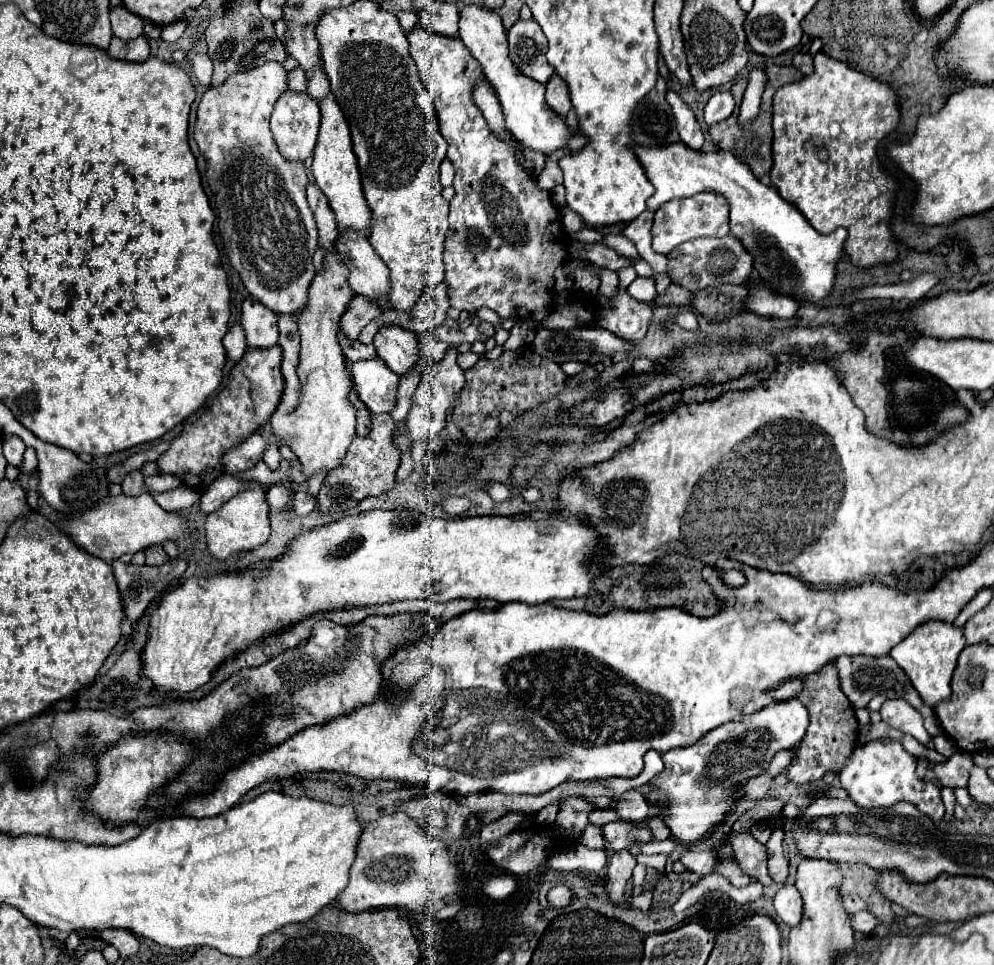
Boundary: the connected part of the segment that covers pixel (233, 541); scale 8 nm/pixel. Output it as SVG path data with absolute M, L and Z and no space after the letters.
M251 482L245 490L229 498L221 508L207 516L205 530L209 552L217 560L227 560L231 554L247 552L261 546L269 538L269 504L265 500L265 488L257 482Z

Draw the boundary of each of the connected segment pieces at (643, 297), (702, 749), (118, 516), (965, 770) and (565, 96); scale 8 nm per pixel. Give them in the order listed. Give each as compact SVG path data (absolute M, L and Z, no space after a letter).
M641 276L631 282L631 286L627 288L627 292L629 292L629 296L635 298L637 302L645 302L645 304L653 302L653 298L655 298L655 294L657 294L655 282L653 282L651 278L641 278Z
M797 698L773 702L755 714L727 722L687 748L665 752L661 756L665 770L649 780L655 792L649 792L647 800L663 810L663 820L677 840L695 844L733 812L737 792L749 778L765 772L777 752L791 750L801 742L807 726L807 708Z
M151 494L141 496L107 496L99 504L91 506L83 514L67 518L63 524L63 532L69 534L69 538L83 548L85 552L103 558L105 562L113 562L119 556L131 552L145 550L153 544L161 544L165 540L177 540L179 536L187 534L187 520L163 510Z
M955 752L945 764L931 764L937 780L949 788L967 788L973 758L967 752Z
M555 74L549 82L547 82L547 104L557 112L557 114L567 114L571 110L571 98L569 98L569 90L567 84L563 82L563 78L559 78L559 74Z

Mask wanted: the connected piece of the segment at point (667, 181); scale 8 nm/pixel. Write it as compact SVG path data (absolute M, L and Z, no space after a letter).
M681 142L651 148L635 144L633 152L649 182L655 186L655 194L647 200L649 210L657 210L673 198L697 192L717 192L729 200L731 234L753 254L755 270L767 286L779 290L779 294L791 294L793 298L799 298L799 302L819 304L827 298L835 280L835 264L843 252L843 228L825 236L819 234L797 208L783 200L775 188L761 184L751 170L729 152L691 152Z

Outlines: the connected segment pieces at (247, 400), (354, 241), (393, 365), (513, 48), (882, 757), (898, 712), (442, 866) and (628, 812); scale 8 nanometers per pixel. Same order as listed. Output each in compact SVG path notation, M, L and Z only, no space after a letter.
M281 346L271 348L247 348L243 358L233 366L229 384L219 392L205 410L173 440L171 448L157 460L161 474L177 474L195 492L203 492L221 472L221 456L231 446L239 444L249 432L257 430L273 412L281 400L283 376L281 376Z
M341 230L335 242L335 250L339 250L339 256L343 256L343 262L349 268L347 282L353 292L375 300L387 300L387 266L371 248L367 234L355 230Z
M401 326L379 328L373 346L377 348L377 356L383 358L385 364L399 376L409 372L411 366L421 358L417 338Z
M517 20L507 32L509 56L513 64L535 82L545 84L553 74L553 66L547 62L547 38L543 38L539 24L531 20Z
M879 738L867 742L865 746L857 746L853 750L843 770L839 772L839 782L847 790L849 800L853 800L861 808L879 808L879 806L885 808L897 802L911 802L933 822L941 822L945 814L941 788L933 780L919 778L915 774L915 768L917 768L917 758L909 754L897 740Z
M887 700L883 704L883 708L881 708L881 716L889 726L893 726L893 728L905 732L905 734L911 734L913 738L917 738L919 744L923 744L923 746L929 744L931 736L923 728L923 718L909 702Z
M395 812L365 824L357 842L355 862L349 870L349 884L339 894L337 902L347 912L407 908L419 914L431 898L451 896L461 892L461 888L463 884L457 866L451 862L449 850L439 850L435 838L427 838L409 816Z
M637 789L625 791L619 799L612 803L612 808L623 820L637 820L639 822L639 820L649 818L649 814L651 814L647 801Z

